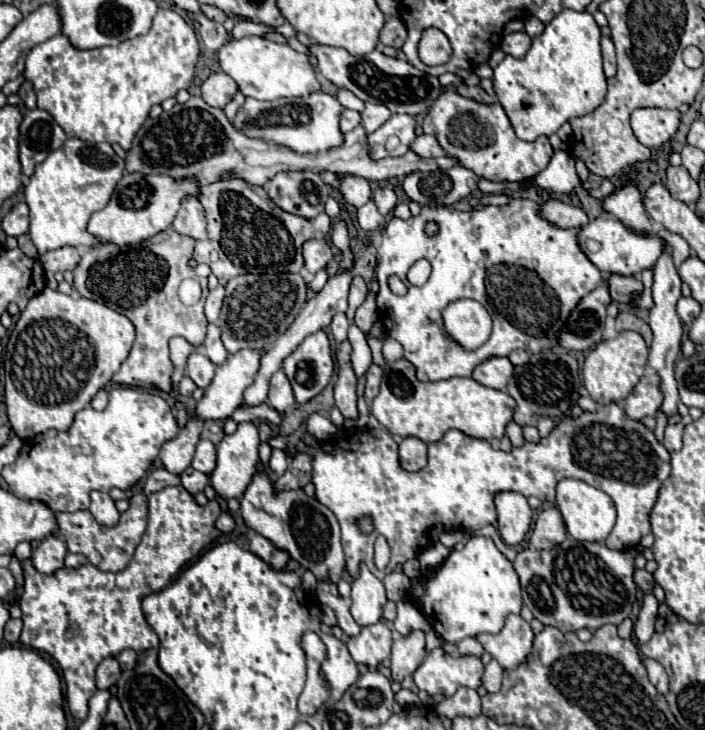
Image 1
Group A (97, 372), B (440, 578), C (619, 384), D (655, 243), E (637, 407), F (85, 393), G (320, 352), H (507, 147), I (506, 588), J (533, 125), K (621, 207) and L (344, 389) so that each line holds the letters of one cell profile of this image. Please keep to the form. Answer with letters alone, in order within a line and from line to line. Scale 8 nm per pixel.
A F
B I
C
D
E
G
H
J
K
L

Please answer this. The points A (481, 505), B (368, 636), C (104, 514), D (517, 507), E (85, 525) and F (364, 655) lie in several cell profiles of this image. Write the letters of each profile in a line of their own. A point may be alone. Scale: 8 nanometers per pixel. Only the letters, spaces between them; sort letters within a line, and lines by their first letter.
A
B F
C
D
E

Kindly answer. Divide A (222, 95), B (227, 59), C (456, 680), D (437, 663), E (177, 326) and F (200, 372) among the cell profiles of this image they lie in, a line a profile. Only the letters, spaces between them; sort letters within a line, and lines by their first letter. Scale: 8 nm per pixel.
A
B
C D
E
F

